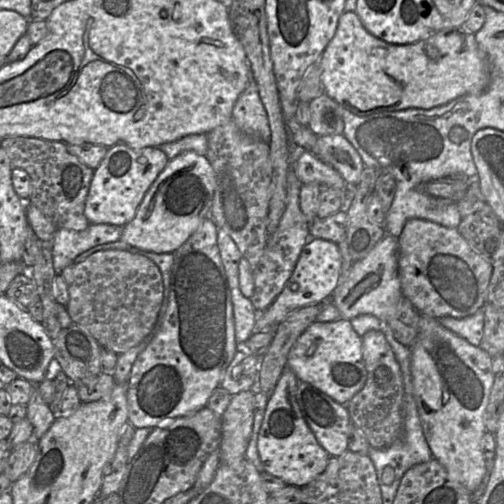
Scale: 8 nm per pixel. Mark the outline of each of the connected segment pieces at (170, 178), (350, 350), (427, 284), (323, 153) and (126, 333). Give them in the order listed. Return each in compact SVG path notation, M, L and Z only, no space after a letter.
M185 151L169 160L144 195L134 219L123 227L121 241L154 253L174 253L196 231L203 218L209 217L215 189L215 173L206 159L194 151Z
M344 318L310 324L291 348L287 366L299 381L313 385L342 405L348 403L363 388L367 379L362 337L355 332L350 321Z
M411 218L398 237L398 275L402 294L420 314L437 319L444 316L464 318L476 313L486 303L491 273L492 265L467 243L456 228Z
M327 135L317 138L317 158L333 167L348 185L357 185L364 164L358 152L343 135Z
M101 250L83 262L72 263L61 273L69 293L67 312L71 320L85 327L101 347L122 354L137 346L153 329L163 301L160 269L149 258L126 250Z

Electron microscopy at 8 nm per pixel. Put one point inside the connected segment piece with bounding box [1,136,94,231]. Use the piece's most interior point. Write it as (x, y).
(60, 182)

